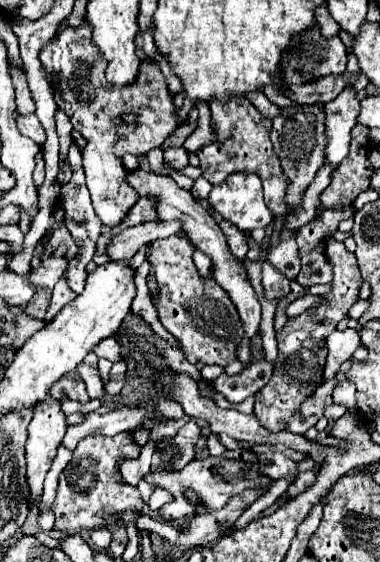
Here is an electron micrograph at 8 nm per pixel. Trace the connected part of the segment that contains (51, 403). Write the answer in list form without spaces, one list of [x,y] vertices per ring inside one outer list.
[[[43,399],[43,403],[35,403],[33,407],[33,419],[29,423],[29,439],[27,439],[27,479],[29,479],[29,487],[31,487],[31,499],[37,499],[43,491],[43,479],[51,467],[51,461],[55,457],[55,451],[59,447],[59,443],[63,441],[67,423],[65,423],[65,415],[61,411],[61,401],[57,399]]]

